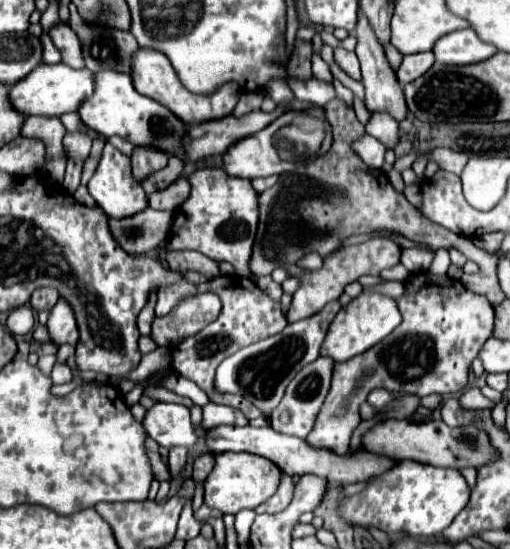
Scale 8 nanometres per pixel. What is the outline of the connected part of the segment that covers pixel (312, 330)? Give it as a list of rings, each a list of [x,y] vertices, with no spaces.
[[[334,300],[334,302],[326,304],[326,308],[322,308],[322,312],[288,324],[280,334],[238,350],[236,354],[226,358],[218,366],[216,388],[220,392],[240,394],[240,396],[248,398],[262,412],[264,418],[270,418],[272,410],[280,404],[284,390],[290,384],[290,380],[296,376],[296,372],[300,372],[302,366],[306,366],[308,362],[314,362],[320,356],[322,342],[324,342],[328,328],[338,310],[340,310],[340,304],[338,304],[338,300]]]

